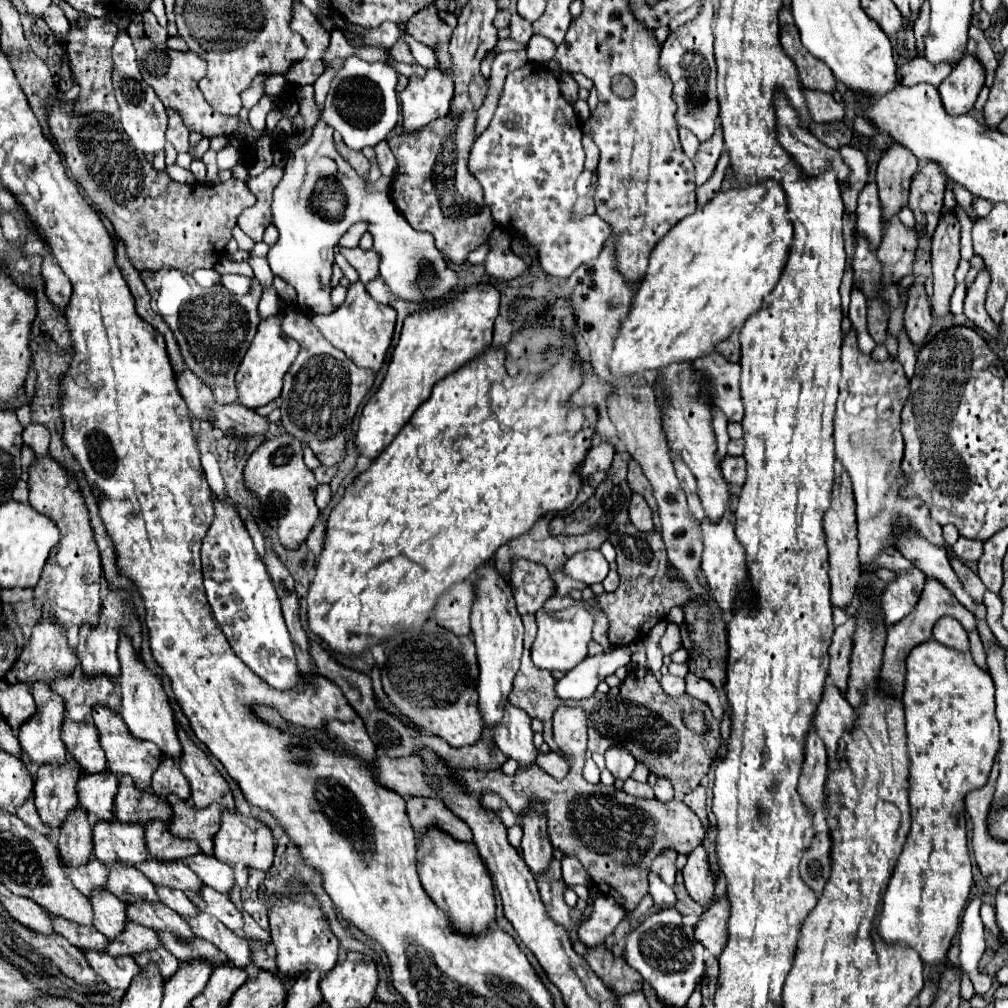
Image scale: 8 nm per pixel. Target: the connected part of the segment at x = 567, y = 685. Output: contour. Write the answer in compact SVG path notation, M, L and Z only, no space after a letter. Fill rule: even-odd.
M612 648L610 652L602 652L598 656L584 658L578 666L574 666L562 680L556 684L556 692L560 698L582 700L594 694L596 686L614 674L620 666L630 662L628 648Z

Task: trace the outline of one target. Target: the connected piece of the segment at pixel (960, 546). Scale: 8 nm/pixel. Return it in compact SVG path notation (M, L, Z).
M958 538L958 542L952 546L952 552L960 560L978 560L982 556L982 544L980 540L968 540L968 538Z

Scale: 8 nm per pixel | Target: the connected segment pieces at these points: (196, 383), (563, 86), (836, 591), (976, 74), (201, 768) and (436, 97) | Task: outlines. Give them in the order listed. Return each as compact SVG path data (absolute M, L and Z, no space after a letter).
M186 368L176 378L176 382L178 382L178 390L180 390L182 398L188 404L190 414L196 420L210 420L210 416L208 416L208 404L212 404L212 400L214 400L212 390L190 368Z
M570 74L560 76L560 92L570 104L574 104L578 100L578 84Z
M836 460L834 464L834 486L832 486L832 500L830 508L824 514L824 532L826 532L826 546L828 546L828 562L830 562L830 584L832 584L832 604L836 608L844 608L860 580L860 560L858 560L858 538L856 538L856 510L854 510L854 494L850 476L844 472L844 466Z
M974 56L960 60L950 76L938 86L942 104L950 116L968 114L978 98L980 88L984 86L984 70Z
M178 728L178 738L182 744L182 754L178 766L186 780L190 782L192 800L196 808L206 808L208 804L216 802L222 808L234 812L234 800L228 782L216 770L216 766L208 760L208 756L188 738L188 734Z
M440 66L426 70L424 76L410 76L408 86L400 92L404 130L414 132L424 124L448 114L454 84Z

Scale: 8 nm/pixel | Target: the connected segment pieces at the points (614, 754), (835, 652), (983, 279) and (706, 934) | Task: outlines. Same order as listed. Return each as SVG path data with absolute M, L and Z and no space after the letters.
M608 748L604 758L606 758L606 768L614 774L614 778L628 780L636 766L636 758L630 752L624 752L624 748Z
M848 618L846 624L838 626L832 636L830 644L830 670L828 676L832 684L844 694L846 692L846 680L848 680L848 664L850 664L850 652L852 652L852 634L856 628L856 620Z
M984 268L984 270L978 272L976 280L972 282L972 286L966 292L966 298L964 298L964 316L970 322L974 322L980 330L984 330L986 334L996 336L998 334L998 326L992 322L992 318L984 310L984 300L986 300L988 284L990 284L990 276L988 276L988 272Z
M724 896L702 914L702 922L696 926L696 940L700 940L704 948L710 950L712 956L720 956L726 938L728 938L728 898Z

